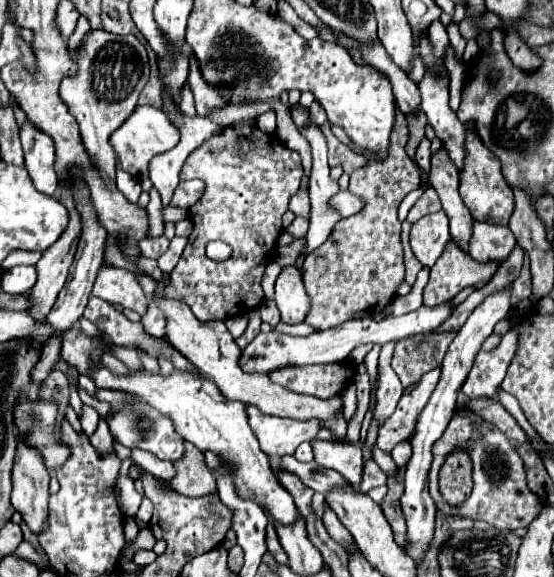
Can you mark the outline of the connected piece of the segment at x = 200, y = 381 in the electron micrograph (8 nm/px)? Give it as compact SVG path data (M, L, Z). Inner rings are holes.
M72 327L62 337L62 359L74 365L80 373L92 375L94 383L100 389L120 389L146 399L146 403L150 403L154 409L172 419L176 433L180 433L186 441L196 445L202 453L216 453L216 457L220 457L224 465L228 465L228 475L232 477L234 489L240 499L256 501L270 515L270 519L280 525L292 525L300 517L300 513L296 511L296 503L292 501L292 495L278 483L278 477L270 467L268 455L260 449L256 435L248 425L248 413L244 403L228 401L214 385L214 381L210 381L202 373L192 375L184 371L172 371L170 377L164 377L160 373L132 371L128 377L116 377L100 365L102 353L104 347L98 341L86 337L80 331L80 327ZM92 361L98 363L96 369L92 369Z

